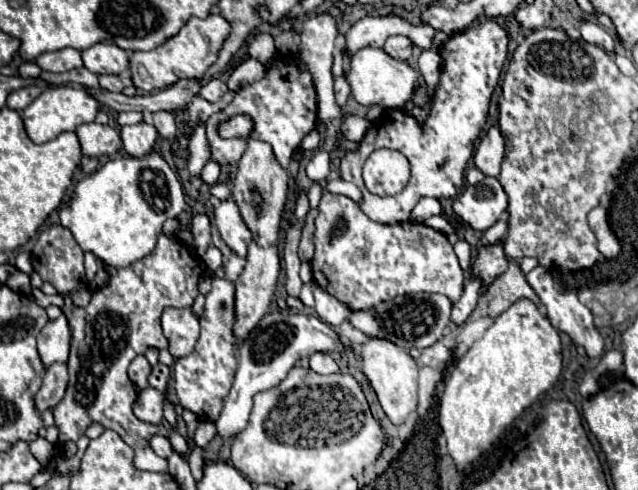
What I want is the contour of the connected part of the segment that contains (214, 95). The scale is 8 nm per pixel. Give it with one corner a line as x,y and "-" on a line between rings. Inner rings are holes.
209,79
209,81
201,87
199,95
205,97
207,101
217,101
217,99
221,99
221,95
223,95
225,91
227,91
227,85
225,85
221,79

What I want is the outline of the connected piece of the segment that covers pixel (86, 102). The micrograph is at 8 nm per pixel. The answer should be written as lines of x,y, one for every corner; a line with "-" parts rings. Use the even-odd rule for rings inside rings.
61,85
61,87
47,87
43,93
23,111
21,119
25,131
33,143
47,143
55,139
63,131
75,131
83,123
91,123
99,111
99,103
85,93
85,87
75,85

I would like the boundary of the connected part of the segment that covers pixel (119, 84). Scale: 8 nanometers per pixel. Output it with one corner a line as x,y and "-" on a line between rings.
99,75
99,85
107,91
121,91
125,87
119,75

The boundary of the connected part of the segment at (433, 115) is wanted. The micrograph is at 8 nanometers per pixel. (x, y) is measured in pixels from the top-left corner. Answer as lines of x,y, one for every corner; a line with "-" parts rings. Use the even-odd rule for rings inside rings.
493,19
479,23
477,27
467,27
449,35
443,43
441,55
441,79
437,93
431,101
431,111
425,121
411,117
403,109
385,109
383,115
371,123
359,149
355,153
345,153
341,159
341,177
345,181
355,183
363,193
361,209
367,217
377,223
405,223
409,221
409,213
417,205
421,197
435,199
453,199
463,187
465,167
469,157
473,155
473,145
481,135
491,95
499,83
503,63
507,59
509,49
509,33
-
377,149
395,149
403,153
411,163
411,179
403,193
393,197
379,197
367,191
361,179
361,167
367,157

